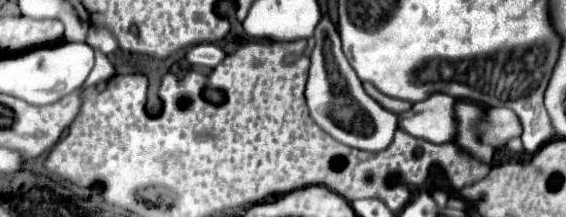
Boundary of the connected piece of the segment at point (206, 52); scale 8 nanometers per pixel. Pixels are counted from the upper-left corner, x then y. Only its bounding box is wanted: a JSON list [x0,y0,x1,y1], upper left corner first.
[186,43,226,67]

